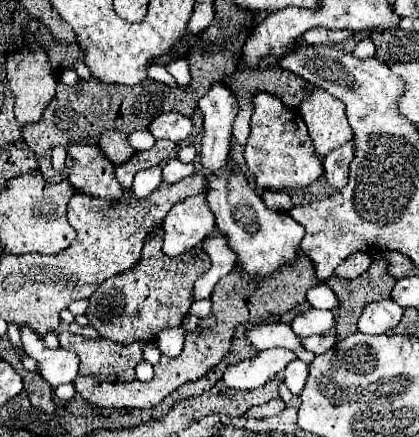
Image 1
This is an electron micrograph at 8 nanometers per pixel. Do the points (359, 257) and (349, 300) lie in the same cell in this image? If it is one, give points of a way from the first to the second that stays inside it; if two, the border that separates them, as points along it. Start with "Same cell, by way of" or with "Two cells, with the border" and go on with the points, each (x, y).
Two cells, with the border (333, 275), (345, 279), (357, 278), (360, 274), (364, 274), (372, 265), (371, 255)

